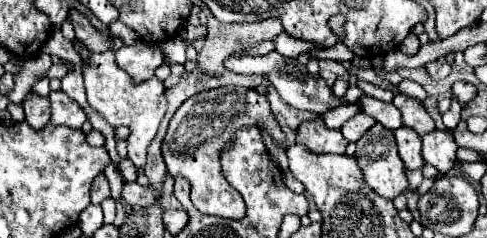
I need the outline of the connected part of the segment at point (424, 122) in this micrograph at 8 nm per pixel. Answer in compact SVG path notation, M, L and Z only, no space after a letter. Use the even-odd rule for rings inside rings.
M395 94L393 104L401 110L403 124L409 126L409 128L413 128L417 134L425 136L425 134L429 134L429 132L435 130L435 122L427 114L427 110L423 108L421 100L417 100L413 96L407 96L407 94Z

